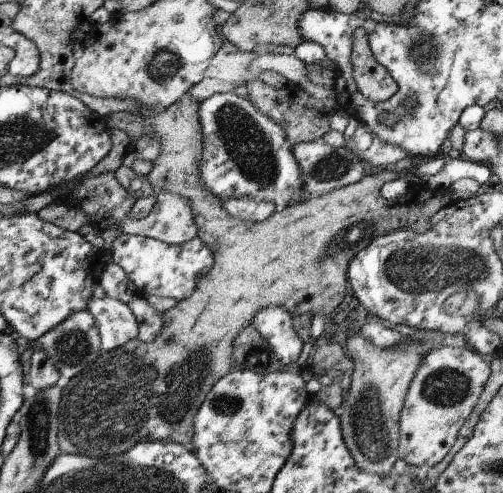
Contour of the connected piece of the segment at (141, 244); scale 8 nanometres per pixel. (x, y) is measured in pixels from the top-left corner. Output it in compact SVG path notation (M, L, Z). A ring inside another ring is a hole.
M119 234L113 242L112 261L119 264L130 280L146 296L161 296L177 301L189 297L199 279L213 267L215 255L199 236L182 244L168 244L149 236Z

